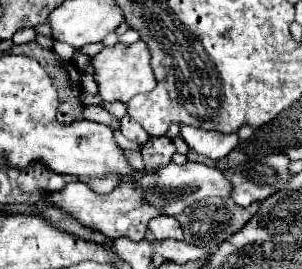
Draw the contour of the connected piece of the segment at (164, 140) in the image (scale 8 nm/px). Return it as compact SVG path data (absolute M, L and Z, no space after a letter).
M155 137L151 139L151 143L145 143L141 149L145 169L149 173L155 173L159 167L165 167L167 163L171 163L173 153L175 153L175 145L169 137Z

